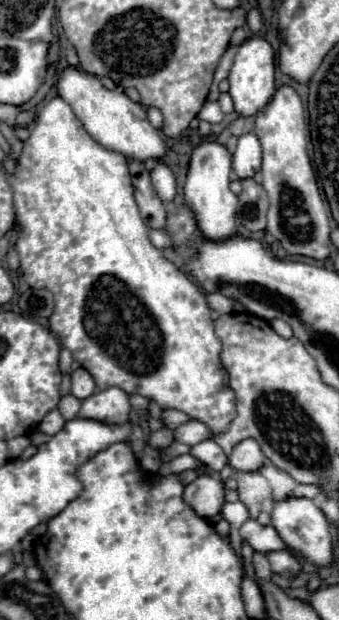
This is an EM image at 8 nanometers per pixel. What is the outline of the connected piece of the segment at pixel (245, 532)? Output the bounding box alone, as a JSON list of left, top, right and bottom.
[240,520,286,554]

